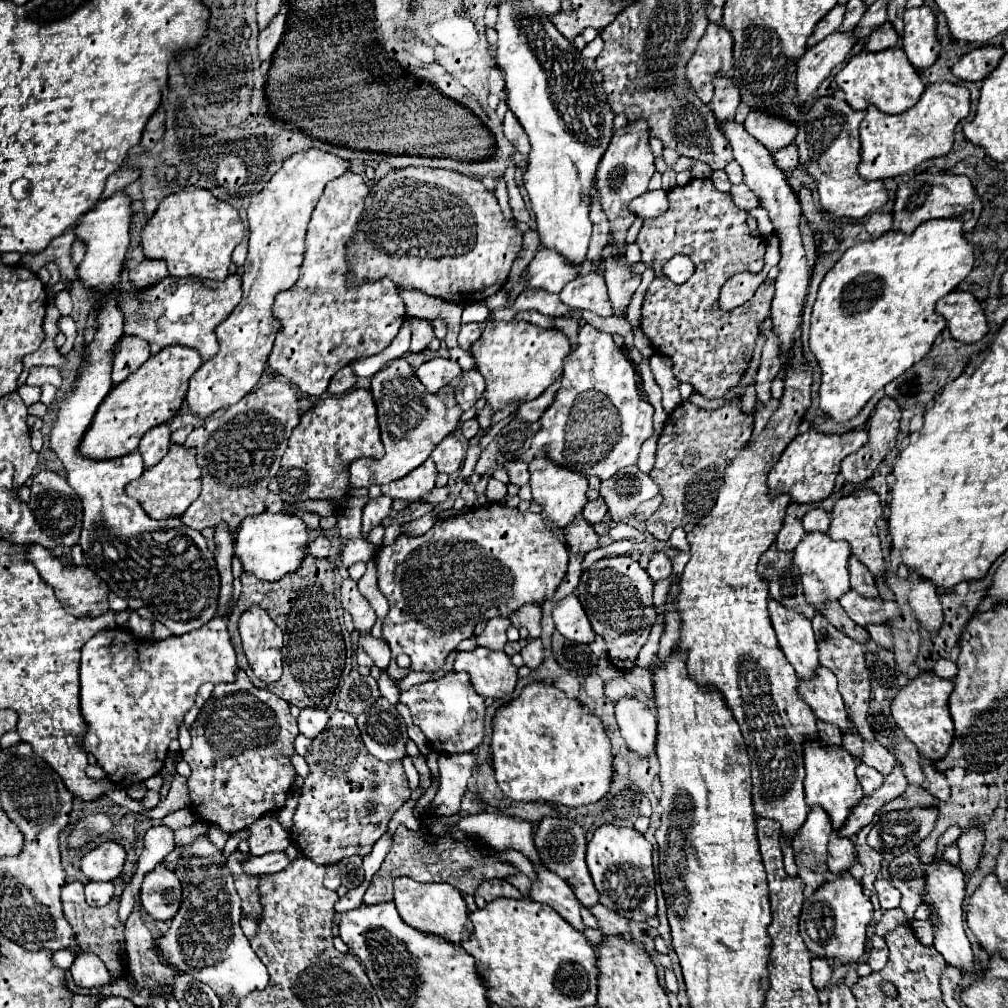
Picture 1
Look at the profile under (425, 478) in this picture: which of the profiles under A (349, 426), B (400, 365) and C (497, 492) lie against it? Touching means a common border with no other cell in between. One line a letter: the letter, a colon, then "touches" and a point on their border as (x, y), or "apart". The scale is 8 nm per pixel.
A: apart
B: touches (406, 473)
C: apart

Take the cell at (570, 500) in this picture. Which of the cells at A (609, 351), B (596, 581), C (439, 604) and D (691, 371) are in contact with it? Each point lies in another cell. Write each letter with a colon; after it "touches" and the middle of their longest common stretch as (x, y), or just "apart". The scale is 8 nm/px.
A: touches (557, 464)
B: apart
C: touches (548, 521)
D: apart

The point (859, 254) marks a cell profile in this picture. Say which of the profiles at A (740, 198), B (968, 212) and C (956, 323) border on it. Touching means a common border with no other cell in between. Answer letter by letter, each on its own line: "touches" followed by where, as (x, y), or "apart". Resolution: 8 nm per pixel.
A: apart
B: touches (931, 219)
C: touches (939, 313)

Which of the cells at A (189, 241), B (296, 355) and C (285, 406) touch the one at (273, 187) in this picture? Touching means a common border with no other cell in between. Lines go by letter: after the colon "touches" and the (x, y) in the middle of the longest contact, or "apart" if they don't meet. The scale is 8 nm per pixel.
A: touches (247, 230)
B: touches (299, 266)
C: touches (242, 397)

